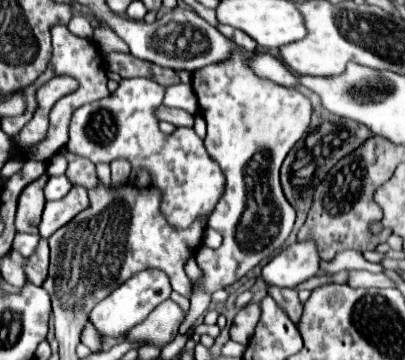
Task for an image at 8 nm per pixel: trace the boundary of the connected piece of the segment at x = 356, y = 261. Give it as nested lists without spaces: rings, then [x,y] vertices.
[[[346,250],[342,254],[338,254],[336,258],[332,258],[330,262],[320,262],[320,270],[326,274],[336,274],[340,270],[370,270],[370,272],[382,272],[384,268],[382,264],[372,264],[368,262],[360,252],[354,250]]]

